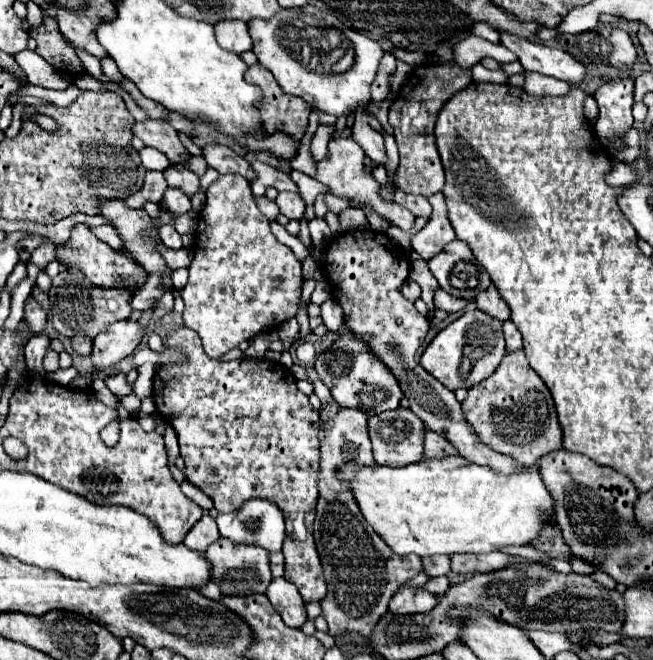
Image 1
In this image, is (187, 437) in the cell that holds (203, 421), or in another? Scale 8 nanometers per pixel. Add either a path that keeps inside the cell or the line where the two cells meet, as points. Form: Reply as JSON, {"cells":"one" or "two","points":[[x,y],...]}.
{"cells":"one","points":[[193,427]]}

